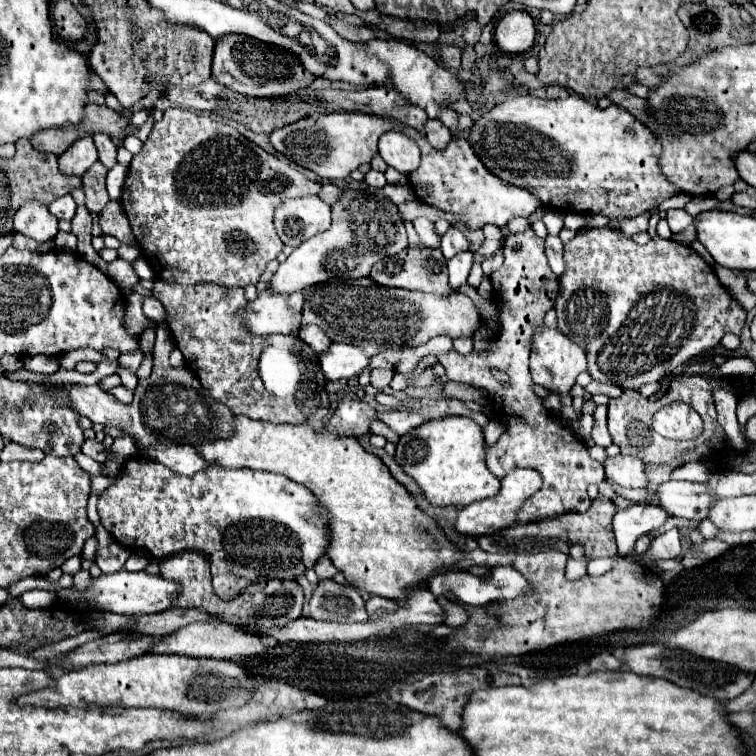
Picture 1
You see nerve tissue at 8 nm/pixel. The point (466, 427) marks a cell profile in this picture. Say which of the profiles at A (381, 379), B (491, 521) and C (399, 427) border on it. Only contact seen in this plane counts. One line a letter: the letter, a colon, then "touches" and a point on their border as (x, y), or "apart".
A: apart
B: touches (485, 498)
C: touches (416, 428)

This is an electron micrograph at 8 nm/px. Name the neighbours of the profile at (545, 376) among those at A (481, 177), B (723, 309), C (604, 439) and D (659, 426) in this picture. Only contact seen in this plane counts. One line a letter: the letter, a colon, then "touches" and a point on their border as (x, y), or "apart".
A: apart
B: touches (575, 343)
C: apart
D: apart

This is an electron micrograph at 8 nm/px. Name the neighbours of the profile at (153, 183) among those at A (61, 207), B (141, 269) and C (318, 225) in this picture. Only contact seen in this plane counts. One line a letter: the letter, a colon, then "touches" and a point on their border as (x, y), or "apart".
A: apart
B: touches (149, 264)
C: touches (277, 206)

